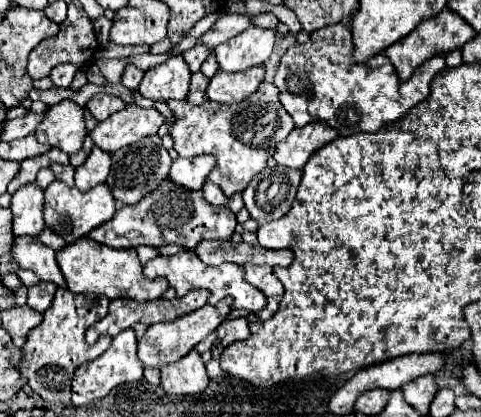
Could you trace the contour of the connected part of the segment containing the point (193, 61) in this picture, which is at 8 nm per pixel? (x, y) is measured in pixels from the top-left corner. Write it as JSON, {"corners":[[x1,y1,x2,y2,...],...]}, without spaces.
{"corners":[[194,46,194,48,186,50,186,52,182,54,182,58,184,58,184,62,188,64,190,72,198,72,200,66,202,66,202,62,208,58,208,54,210,54,210,50,208,50,206,46]]}

